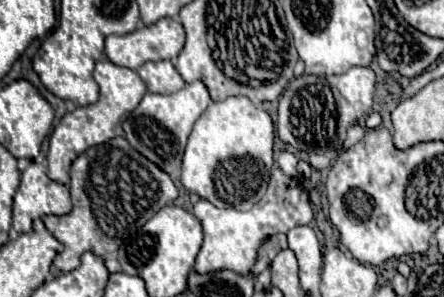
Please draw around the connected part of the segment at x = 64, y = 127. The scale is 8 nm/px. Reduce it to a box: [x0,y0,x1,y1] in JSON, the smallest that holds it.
[47,58,147,186]

